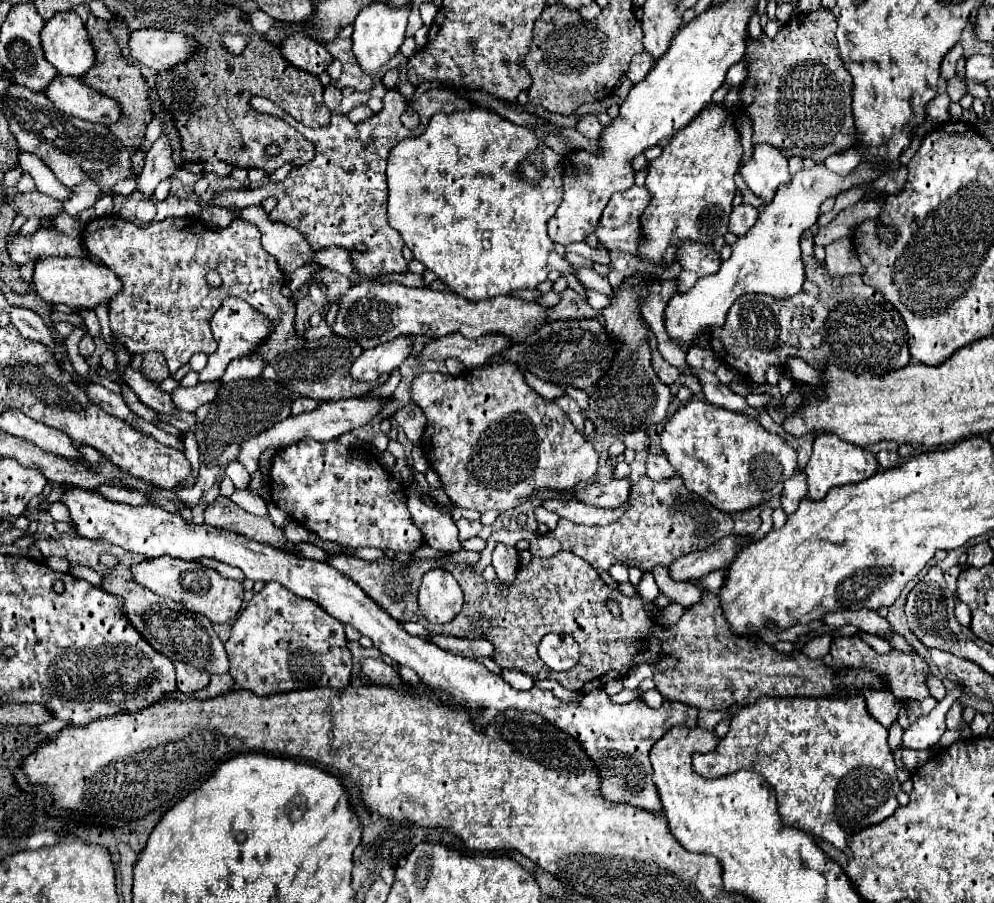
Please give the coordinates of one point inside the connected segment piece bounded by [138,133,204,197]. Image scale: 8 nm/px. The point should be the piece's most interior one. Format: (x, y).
(159, 165)

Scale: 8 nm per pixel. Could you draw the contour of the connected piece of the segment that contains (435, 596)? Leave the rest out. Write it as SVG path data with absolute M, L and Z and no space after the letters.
M428 571L420 585L418 603L428 623L448 623L462 609L462 589L448 571Z

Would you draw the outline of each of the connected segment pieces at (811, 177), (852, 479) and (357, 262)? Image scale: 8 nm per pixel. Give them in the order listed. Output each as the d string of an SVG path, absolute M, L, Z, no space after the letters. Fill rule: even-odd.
M866 161L856 167L848 177L832 175L824 165L814 165L812 169L802 167L790 183L782 185L774 199L764 205L764 209L758 215L756 225L746 235L738 237L738 241L732 245L732 257L722 261L720 271L716 275L708 275L704 279L698 279L698 283L682 295L674 295L666 307L666 333L674 341L692 343L696 339L696 333L704 327L724 325L726 313L732 307L732 303L746 293L766 293L776 299L786 299L802 291L804 283L804 263L800 259L800 237L804 231L808 231L818 215L820 205L836 197L842 191L848 191L852 187L872 183L882 175L884 165L880 161Z
M820 433L814 439L812 457L810 457L808 465L804 467L804 471L808 475L808 497L812 501L820 501L820 499L824 499L824 495L832 487L848 485L848 483L860 483L860 481L876 475L878 469L880 469L880 465L876 461L876 455L872 455L870 451L856 447L852 443L846 443L834 433Z
M394 89L384 95L384 109L370 119L362 123L350 123L346 115L334 113L330 123L318 129L304 126L269 99L255 96L249 104L258 113L272 115L296 127L299 133L314 143L316 155L308 165L292 169L282 183L268 181L256 189L226 189L220 191L210 205L224 209L244 209L250 205L260 205L266 197L276 197L278 205L270 213L270 219L298 229L306 237L312 251L326 247L342 247L350 251L354 271L366 279L378 279L390 273L408 273L408 263L402 257L402 235L386 221L386 159L398 141L420 135L428 127L428 121L434 113L442 109L454 109L454 105L446 105L446 95L440 89L426 89L416 101L410 103L420 115L420 125L414 131L408 131L400 121L408 103ZM360 241L368 245L366 253L354 249L354 245Z

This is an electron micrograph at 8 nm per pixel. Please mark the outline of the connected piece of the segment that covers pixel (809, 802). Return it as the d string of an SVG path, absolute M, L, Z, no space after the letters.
M858 693L848 697L762 697L752 707L736 711L730 731L714 751L694 753L692 759L694 771L706 779L724 777L738 769L764 775L776 791L778 811L786 825L826 839L844 853L848 853L848 835L888 819L898 809L896 793L900 783L888 745L888 729L868 713L864 697Z

